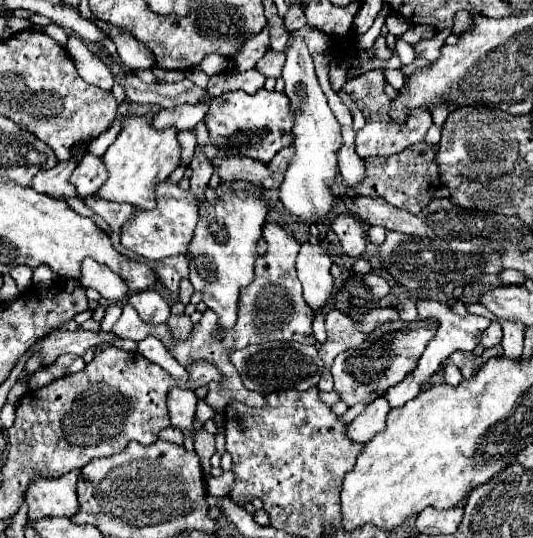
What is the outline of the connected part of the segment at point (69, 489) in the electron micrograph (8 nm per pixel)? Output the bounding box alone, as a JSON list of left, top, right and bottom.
[26,470,80,520]

